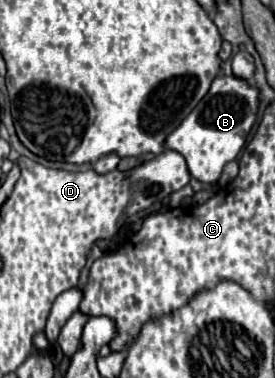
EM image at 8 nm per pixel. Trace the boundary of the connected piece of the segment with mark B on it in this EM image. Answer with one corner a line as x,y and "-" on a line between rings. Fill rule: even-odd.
219,75
209,93
199,101
199,105
183,119
183,123
165,139
165,147
181,153
187,161
191,177
201,183
215,183
223,167
237,159
245,145
245,139
257,117
257,95
259,91
247,81
237,77

